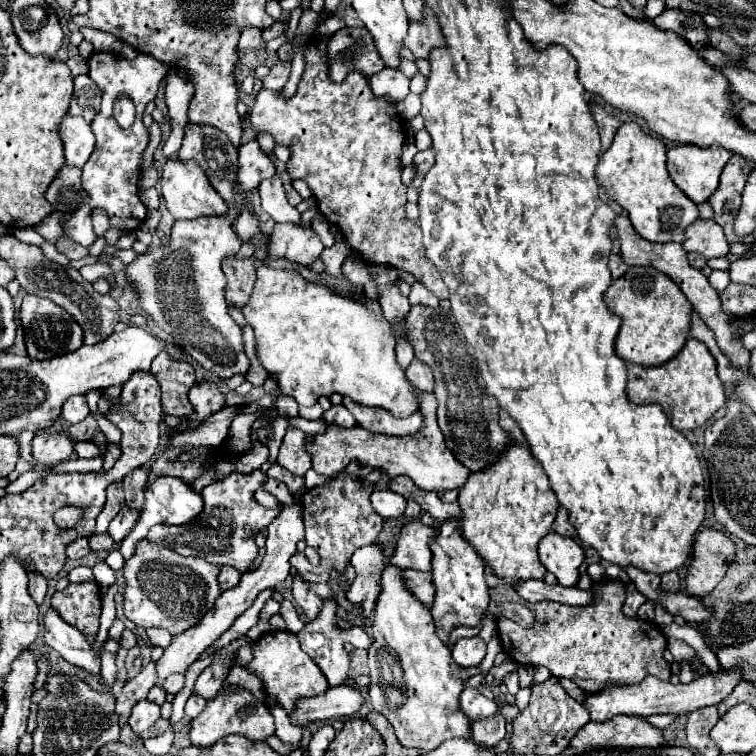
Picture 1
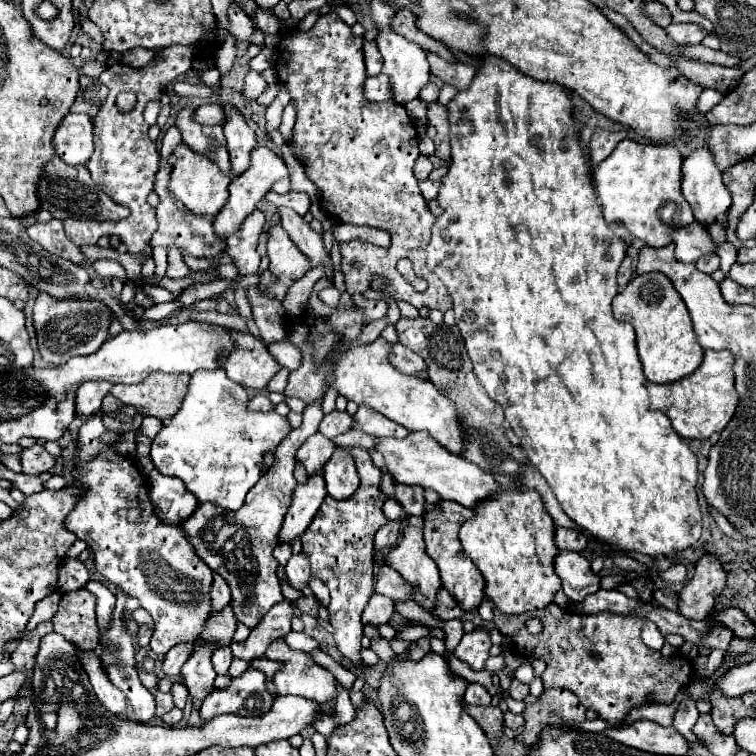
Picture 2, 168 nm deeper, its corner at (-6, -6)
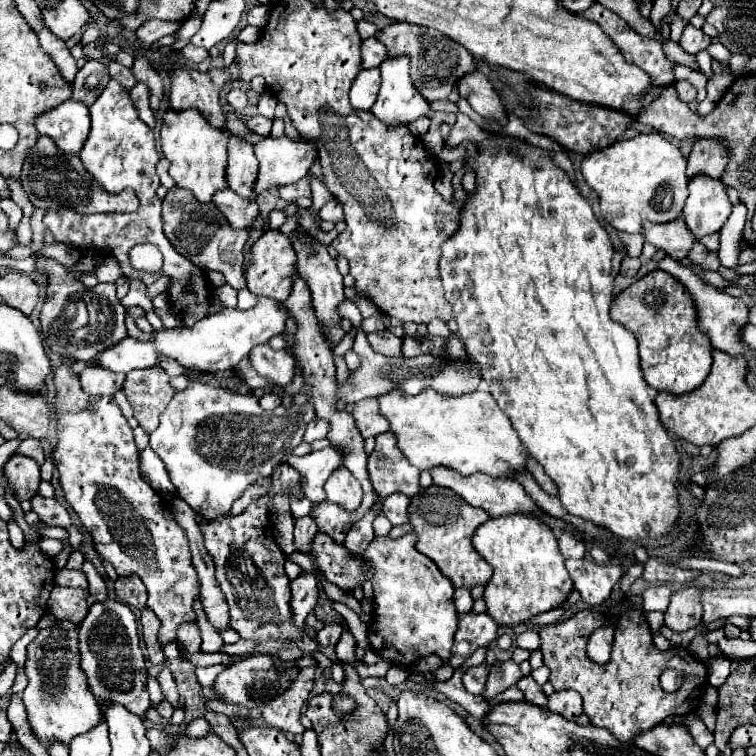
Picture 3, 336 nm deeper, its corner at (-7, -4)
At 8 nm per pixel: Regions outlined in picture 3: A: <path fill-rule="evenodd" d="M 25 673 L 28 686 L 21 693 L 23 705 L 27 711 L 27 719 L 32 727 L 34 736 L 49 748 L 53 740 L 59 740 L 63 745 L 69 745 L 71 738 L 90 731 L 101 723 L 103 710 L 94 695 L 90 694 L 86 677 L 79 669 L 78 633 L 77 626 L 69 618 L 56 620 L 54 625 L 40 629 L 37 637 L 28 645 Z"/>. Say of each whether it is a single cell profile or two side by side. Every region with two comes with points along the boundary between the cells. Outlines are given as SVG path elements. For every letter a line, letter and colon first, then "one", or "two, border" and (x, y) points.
A: one

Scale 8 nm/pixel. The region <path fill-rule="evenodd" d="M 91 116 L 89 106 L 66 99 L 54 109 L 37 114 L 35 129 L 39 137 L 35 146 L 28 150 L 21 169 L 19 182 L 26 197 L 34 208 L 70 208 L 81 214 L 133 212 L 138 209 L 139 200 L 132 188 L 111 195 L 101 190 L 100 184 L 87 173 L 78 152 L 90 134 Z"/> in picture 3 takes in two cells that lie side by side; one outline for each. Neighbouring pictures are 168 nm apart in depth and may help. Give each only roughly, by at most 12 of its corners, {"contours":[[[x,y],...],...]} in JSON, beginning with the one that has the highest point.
{"contours":[[[66,99],[37,114],[35,129],[63,153],[90,134],[89,106]],[[39,135],[19,182],[34,208],[133,212],[132,188],[115,195]]]}

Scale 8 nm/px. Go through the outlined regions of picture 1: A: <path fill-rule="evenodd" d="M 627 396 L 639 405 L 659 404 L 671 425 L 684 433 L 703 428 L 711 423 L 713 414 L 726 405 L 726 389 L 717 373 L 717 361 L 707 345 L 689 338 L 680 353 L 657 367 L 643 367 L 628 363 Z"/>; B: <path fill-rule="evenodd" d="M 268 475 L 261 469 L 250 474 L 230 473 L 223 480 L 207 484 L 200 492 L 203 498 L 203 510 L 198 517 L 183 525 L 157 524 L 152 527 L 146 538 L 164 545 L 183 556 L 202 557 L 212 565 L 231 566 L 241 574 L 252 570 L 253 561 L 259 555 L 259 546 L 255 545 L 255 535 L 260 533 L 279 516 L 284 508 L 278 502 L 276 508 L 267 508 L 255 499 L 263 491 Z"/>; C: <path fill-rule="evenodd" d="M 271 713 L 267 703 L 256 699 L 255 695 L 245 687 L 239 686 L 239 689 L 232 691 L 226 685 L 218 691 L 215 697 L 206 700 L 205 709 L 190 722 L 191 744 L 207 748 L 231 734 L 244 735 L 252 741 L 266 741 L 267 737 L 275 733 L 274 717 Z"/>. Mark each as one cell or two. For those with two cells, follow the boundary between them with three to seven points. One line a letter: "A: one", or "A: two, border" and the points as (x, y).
A: one
B: one
C: one

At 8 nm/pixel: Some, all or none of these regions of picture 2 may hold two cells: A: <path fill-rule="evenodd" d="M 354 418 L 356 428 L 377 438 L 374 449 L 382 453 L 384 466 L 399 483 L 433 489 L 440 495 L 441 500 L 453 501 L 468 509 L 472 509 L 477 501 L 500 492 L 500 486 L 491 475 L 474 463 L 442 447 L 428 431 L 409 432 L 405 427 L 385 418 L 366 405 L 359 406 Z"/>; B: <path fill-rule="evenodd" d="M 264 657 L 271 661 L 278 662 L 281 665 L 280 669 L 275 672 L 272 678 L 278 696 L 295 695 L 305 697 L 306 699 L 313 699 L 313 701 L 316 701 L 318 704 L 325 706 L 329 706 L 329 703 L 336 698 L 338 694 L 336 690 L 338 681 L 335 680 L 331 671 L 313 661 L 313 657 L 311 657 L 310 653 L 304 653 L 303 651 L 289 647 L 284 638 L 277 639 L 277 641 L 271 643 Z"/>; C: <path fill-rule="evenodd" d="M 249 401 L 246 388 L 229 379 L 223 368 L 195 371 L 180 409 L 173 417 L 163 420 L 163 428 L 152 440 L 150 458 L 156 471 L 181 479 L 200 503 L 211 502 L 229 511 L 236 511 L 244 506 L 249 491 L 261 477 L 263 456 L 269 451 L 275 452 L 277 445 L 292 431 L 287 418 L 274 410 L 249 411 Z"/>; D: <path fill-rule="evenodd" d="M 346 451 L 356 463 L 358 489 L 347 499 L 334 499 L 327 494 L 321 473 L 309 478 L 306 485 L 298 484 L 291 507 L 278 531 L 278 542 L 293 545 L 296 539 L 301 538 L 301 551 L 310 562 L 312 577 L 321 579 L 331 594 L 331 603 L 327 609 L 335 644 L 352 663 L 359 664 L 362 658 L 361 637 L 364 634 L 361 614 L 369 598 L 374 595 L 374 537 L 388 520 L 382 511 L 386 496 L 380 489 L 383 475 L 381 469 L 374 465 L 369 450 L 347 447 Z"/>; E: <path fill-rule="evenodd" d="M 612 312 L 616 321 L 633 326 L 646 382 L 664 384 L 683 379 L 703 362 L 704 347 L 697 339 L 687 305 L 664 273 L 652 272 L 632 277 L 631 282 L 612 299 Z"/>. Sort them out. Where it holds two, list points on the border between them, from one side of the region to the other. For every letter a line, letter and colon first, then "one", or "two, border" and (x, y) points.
A: two, border (410, 432), (404, 438), (391, 436), (380, 436), (377, 438)
B: one
C: one
D: two, border (328, 494), (314, 516), (301, 537)
E: one

